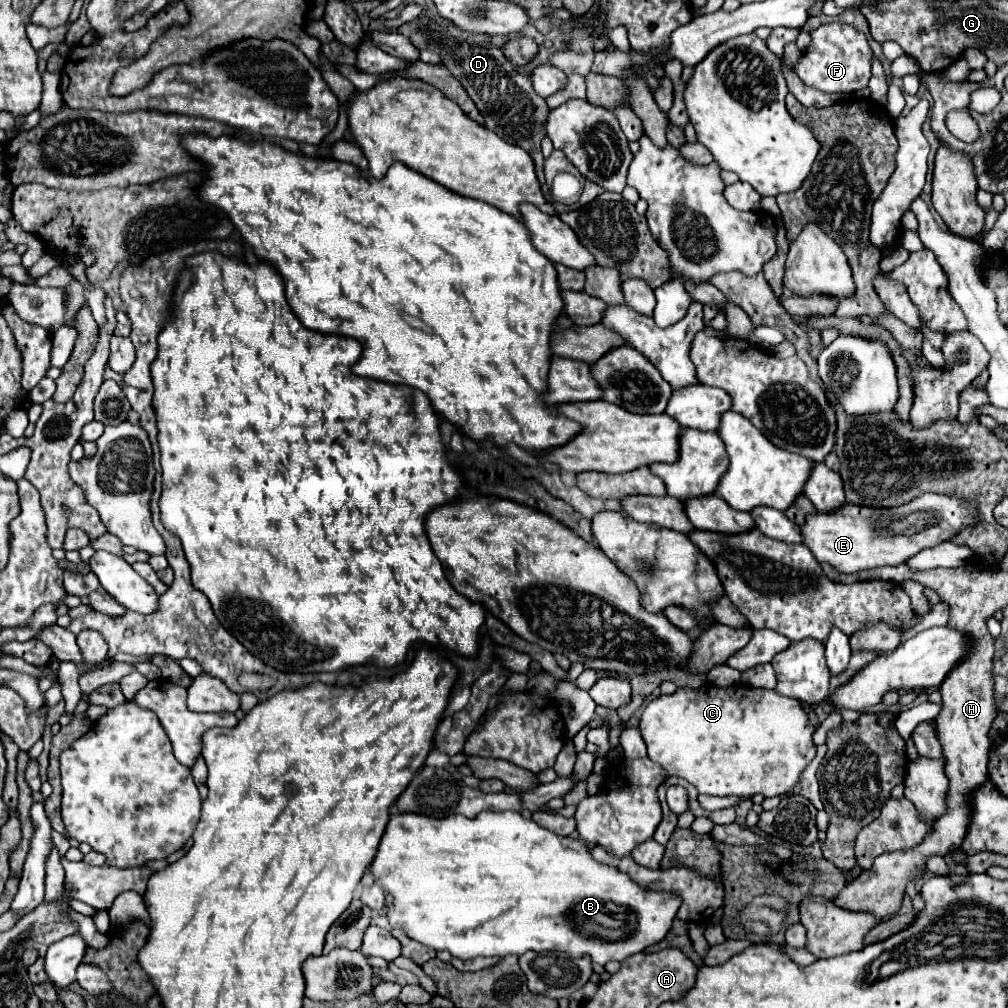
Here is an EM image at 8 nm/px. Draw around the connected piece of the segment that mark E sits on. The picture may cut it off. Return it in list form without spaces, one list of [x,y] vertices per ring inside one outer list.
[[[926,493],[906,505],[892,509],[844,503],[828,513],[816,511],[806,515],[804,525],[800,525],[800,535],[802,543],[812,551],[818,563],[828,563],[840,573],[856,573],[882,565],[900,565],[918,551],[934,547],[974,523],[974,505],[968,505],[956,497]]]

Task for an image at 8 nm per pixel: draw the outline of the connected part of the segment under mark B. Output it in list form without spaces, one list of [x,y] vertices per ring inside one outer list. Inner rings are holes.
[[[392,811],[390,813],[390,821],[386,825],[386,831],[382,835],[378,853],[374,857],[374,861],[368,867],[368,873],[374,877],[374,883],[378,887],[382,887],[384,895],[386,895],[386,907],[388,907],[388,921],[392,927],[402,929],[410,939],[436,949],[436,951],[448,951],[452,953],[452,957],[458,959],[474,959],[478,955],[484,957],[506,957],[506,955],[522,955],[528,949],[544,953],[544,951],[564,951],[572,957],[582,957],[582,955],[590,955],[594,963],[606,965],[608,961],[624,961],[626,957],[640,953],[644,947],[658,943],[662,937],[666,937],[676,911],[680,907],[680,899],[674,895],[666,895],[666,893],[648,893],[644,889],[640,889],[634,881],[628,879],[628,875],[616,871],[614,867],[602,865],[598,861],[594,861],[588,853],[588,847],[582,841],[570,839],[570,837],[558,837],[552,831],[536,825],[532,819],[524,817],[522,813],[514,813],[514,811],[506,811],[506,813],[494,813],[494,811],[484,811],[474,819],[462,817],[462,815],[448,815],[442,819],[436,817],[428,817],[428,815],[418,815],[418,813],[400,813],[400,811]],[[606,921],[612,921],[612,925],[616,927],[604,927]]]

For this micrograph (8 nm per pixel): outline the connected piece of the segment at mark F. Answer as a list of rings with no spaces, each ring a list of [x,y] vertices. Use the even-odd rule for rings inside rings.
[[[844,23],[820,25],[812,31],[812,45],[796,65],[796,75],[804,85],[824,93],[854,93],[868,85],[872,69],[872,49],[866,35]]]

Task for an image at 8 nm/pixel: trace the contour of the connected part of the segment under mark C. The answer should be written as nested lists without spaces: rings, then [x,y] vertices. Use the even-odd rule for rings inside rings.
[[[704,685],[700,689],[690,689],[690,687],[678,687],[676,693],[672,695],[658,695],[656,699],[652,699],[644,711],[642,711],[642,717],[640,717],[640,733],[642,733],[642,739],[648,747],[648,757],[658,763],[660,767],[664,767],[664,771],[668,775],[674,775],[674,777],[682,777],[686,779],[688,783],[692,783],[698,793],[706,793],[706,795],[720,795],[720,797],[726,797],[726,795],[736,795],[736,797],[752,797],[752,795],[764,795],[764,797],[776,797],[776,795],[782,795],[782,793],[788,793],[800,779],[802,771],[812,763],[814,755],[816,755],[816,745],[812,741],[812,735],[814,735],[814,727],[810,725],[806,713],[802,711],[800,703],[796,699],[786,699],[786,695],[778,695],[778,691],[774,689],[754,689],[754,687],[746,687],[746,685],[736,685],[736,687],[714,687],[714,685]]]

